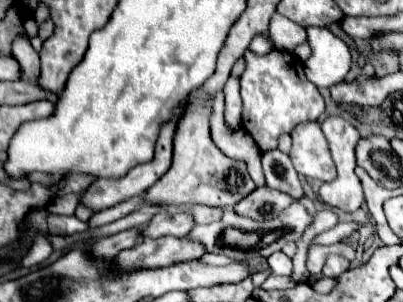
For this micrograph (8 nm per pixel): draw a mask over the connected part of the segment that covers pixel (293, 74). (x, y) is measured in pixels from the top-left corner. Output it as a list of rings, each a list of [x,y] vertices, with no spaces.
[[[272,49],[268,55],[244,53],[246,71],[240,79],[242,97],[242,129],[252,135],[262,153],[276,149],[278,137],[290,133],[296,125],[306,121],[318,121],[324,113],[324,99],[306,75],[300,59],[292,53]]]

